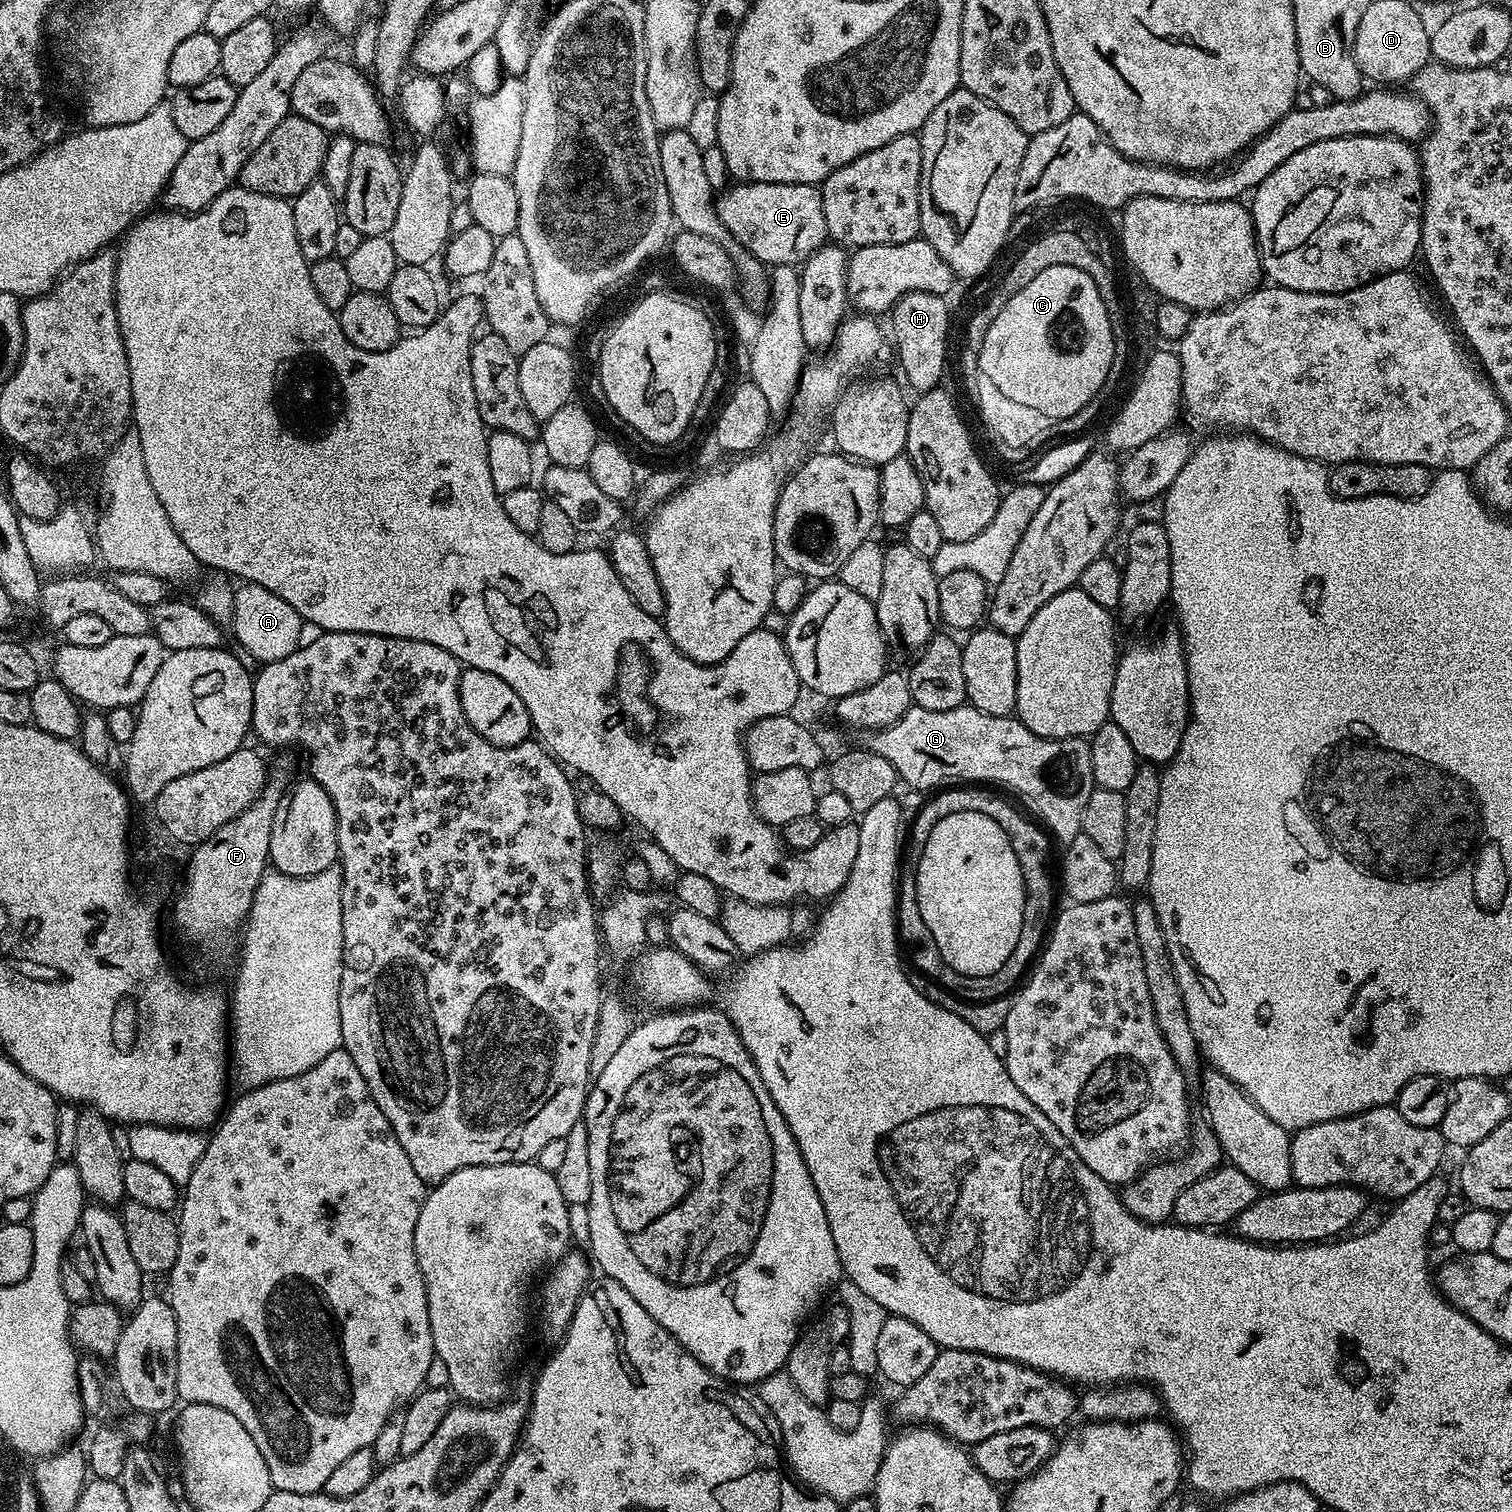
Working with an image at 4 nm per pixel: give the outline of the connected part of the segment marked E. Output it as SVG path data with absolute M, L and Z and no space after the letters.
M736 182L731 186L715 197L716 214L732 239L743 244L748 253L766 266L800 266L810 254L824 247L828 231L817 185Z

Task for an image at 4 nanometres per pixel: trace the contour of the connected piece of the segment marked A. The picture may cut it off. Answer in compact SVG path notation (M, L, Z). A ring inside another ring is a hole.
M241 583L234 591L234 610L230 621L235 638L240 648L249 652L253 661L265 664L270 661L277 661L292 653L299 647L299 631L303 620L294 606L271 593L264 586L256 583Z

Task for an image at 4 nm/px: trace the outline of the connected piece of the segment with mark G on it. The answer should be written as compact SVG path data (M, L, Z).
M913 706L906 710L906 714L902 714L902 718L898 718L898 722L894 722L889 728L873 731L869 736L872 737L866 742L867 747L878 755L885 756L885 758L893 764L897 777L899 777L903 783L904 780L908 783L907 787L909 789L936 790L943 785L940 784L943 780L952 780L948 782L984 782L980 780L989 780L992 784L1001 784L1002 787L1009 788L1010 791L1016 792L1017 797L1015 796L1015 799L1019 801L1019 803L1023 805L1023 807L1027 809L1027 811L1031 813L1031 815L1035 817L1035 819L1039 821L1055 839L1057 836L1057 838L1061 840L1061 845L1066 846L1069 844L1082 830L1082 810L1086 810L1086 802L1090 802L1090 794L1092 793L1092 789L1096 787L1094 766L1090 762L1090 743L1087 739L1062 738L1061 740L1051 740L1050 738L1042 738L1038 734L1031 732L1015 715L991 716L990 714L982 714L982 710L978 710L971 706L955 708L954 710L942 710L941 712Z

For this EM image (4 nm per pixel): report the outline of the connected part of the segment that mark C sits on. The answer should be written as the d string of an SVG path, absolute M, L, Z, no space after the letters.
M1052 264L1049 268L1042 269L1030 282L1026 282L1026 286L1022 286L1022 290L1018 290L1018 294L1014 294L1014 298L1010 298L1010 302L1006 302L1006 306L1002 306L998 318L994 318L994 322L990 322L990 330L986 330L986 338L978 349L978 356L980 356L978 372L989 385L993 384L996 392L1008 392L1008 396L1012 396L1012 400L1020 400L1020 404L1032 404L1032 409L1040 408L1041 414L1052 412L1052 421L1061 420L1070 418L1070 414L1078 414L1078 410L1082 410L1082 406L1093 403L1097 399L1096 395L1103 390L1104 383L1107 382L1108 375L1112 372L1116 352L1118 352L1118 345L1114 342L1110 314L1106 310L1106 302L1102 302L1102 294L1098 294L1098 286L1094 286L1094 278L1090 278L1090 274L1086 274L1074 266L1054 266Z

